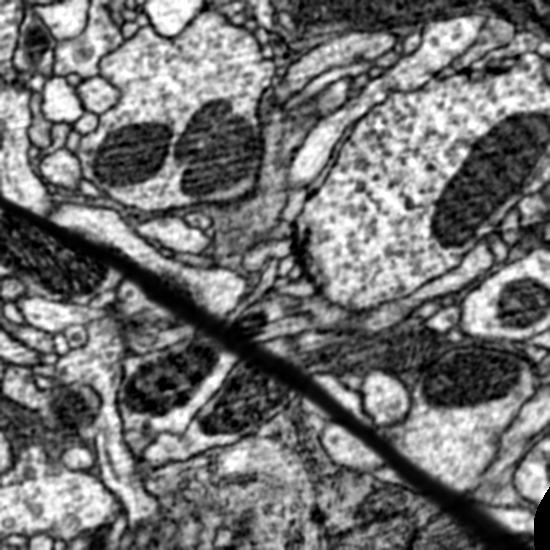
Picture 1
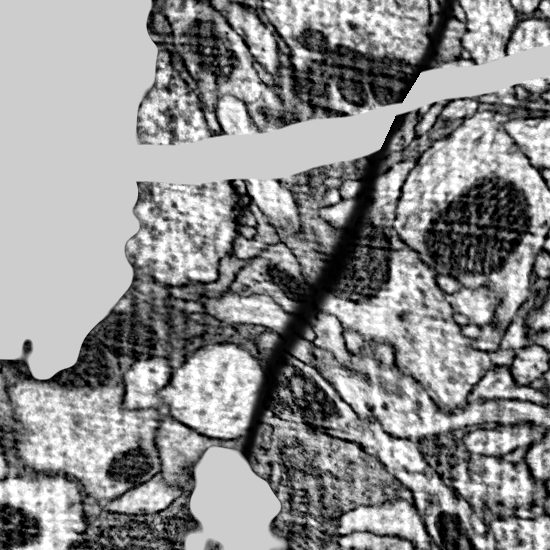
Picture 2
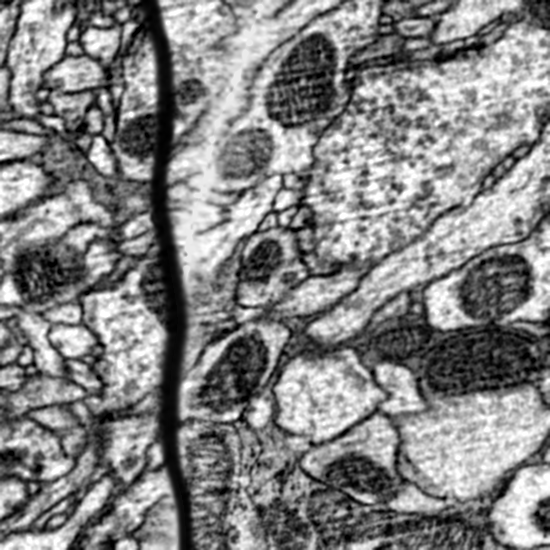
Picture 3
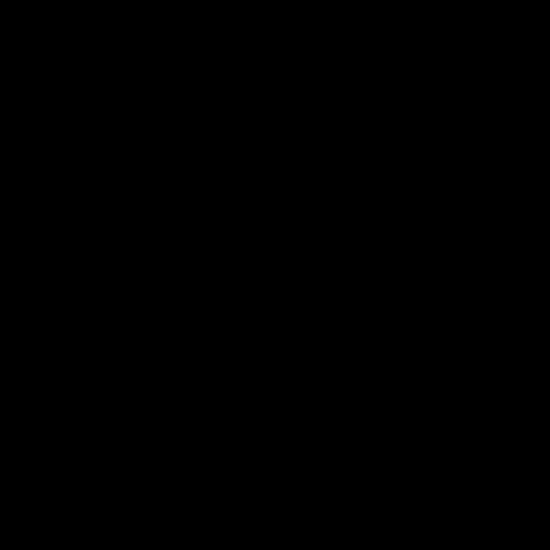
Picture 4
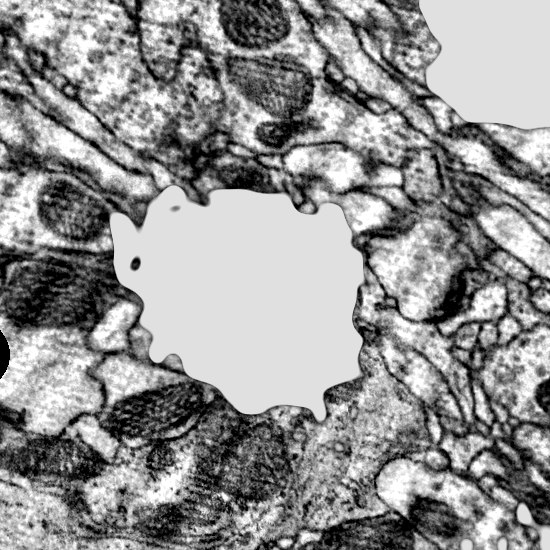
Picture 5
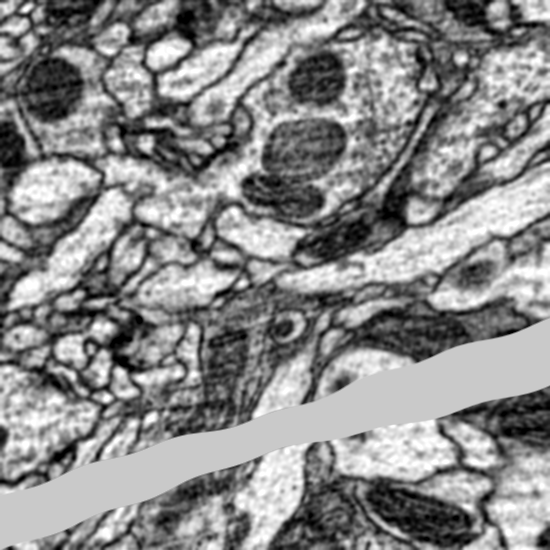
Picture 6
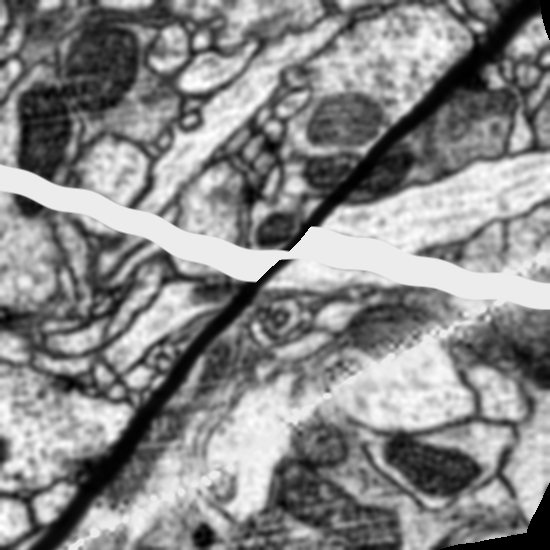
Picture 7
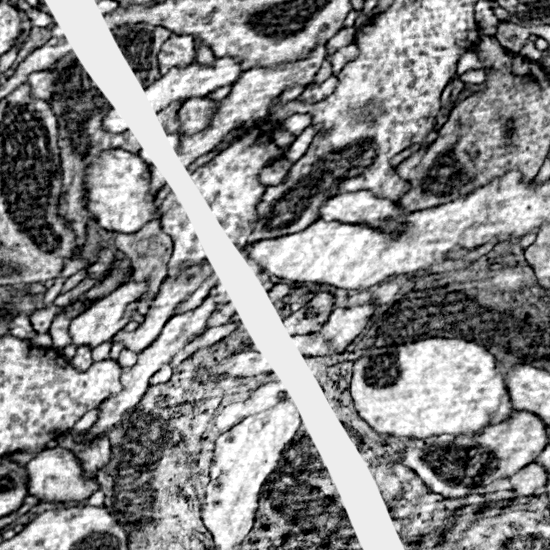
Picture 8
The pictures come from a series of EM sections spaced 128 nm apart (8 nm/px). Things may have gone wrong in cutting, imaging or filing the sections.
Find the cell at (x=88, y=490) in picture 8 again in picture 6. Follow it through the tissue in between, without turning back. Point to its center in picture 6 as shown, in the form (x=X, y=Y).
(x=31, y=548)

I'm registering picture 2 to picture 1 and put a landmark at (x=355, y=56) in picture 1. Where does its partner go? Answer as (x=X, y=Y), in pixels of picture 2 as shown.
(x=176, y=0)

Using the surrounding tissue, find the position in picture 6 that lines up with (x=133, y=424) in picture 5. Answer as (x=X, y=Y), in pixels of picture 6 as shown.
(x=430, y=528)

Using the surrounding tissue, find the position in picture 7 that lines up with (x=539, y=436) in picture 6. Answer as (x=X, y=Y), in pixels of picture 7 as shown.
(x=540, y=382)

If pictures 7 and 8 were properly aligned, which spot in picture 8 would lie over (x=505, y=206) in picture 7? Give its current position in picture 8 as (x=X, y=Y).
(x=544, y=219)

